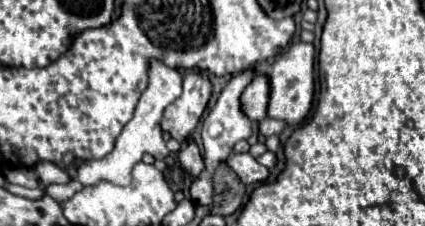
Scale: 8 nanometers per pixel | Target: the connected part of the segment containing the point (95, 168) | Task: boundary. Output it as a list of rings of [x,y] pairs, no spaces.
[[[153,59],[149,65],[149,85],[135,107],[133,119],[123,127],[121,135],[117,137],[115,149],[103,159],[91,159],[91,161],[81,163],[77,169],[77,181],[81,185],[95,185],[99,181],[109,181],[115,185],[131,185],[131,171],[142,160],[145,153],[152,155],[155,159],[167,157],[169,149],[165,145],[163,129],[159,123],[161,123],[161,115],[163,115],[165,107],[171,105],[179,97],[181,81],[183,81],[183,77],[177,69],[171,69],[171,67],[163,65],[161,61]]]

